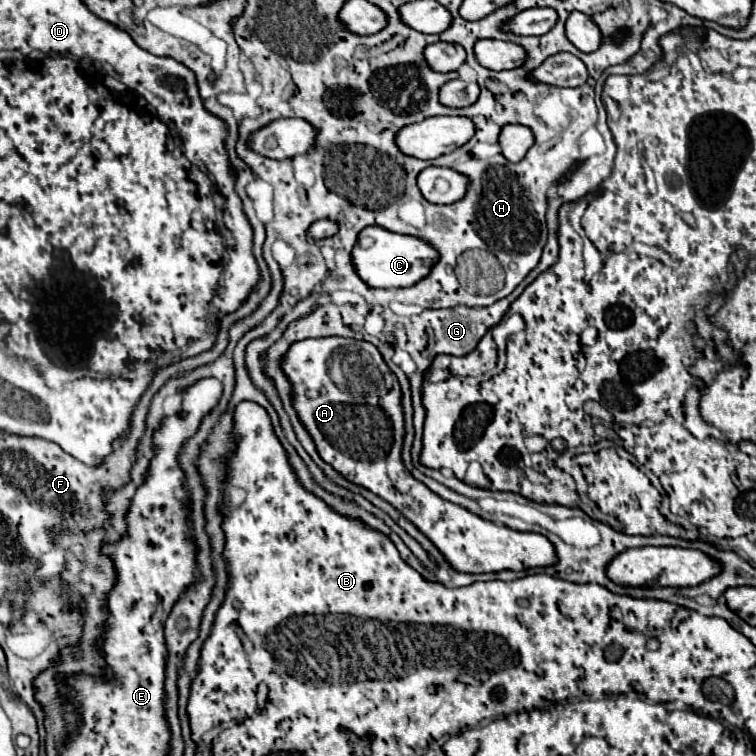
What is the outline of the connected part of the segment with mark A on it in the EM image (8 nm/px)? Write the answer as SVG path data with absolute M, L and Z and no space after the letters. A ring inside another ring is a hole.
M321 337L303 339L293 343L283 355L281 369L291 381L293 407L299 421L315 441L317 453L347 481L369 489L387 503L391 503L407 521L411 521L431 543L443 553L445 561L461 573L499 573L505 569L525 571L527 567L547 567L557 561L555 547L547 537L539 533L521 533L505 525L485 521L467 509L449 503L429 491L423 483L413 479L401 461L403 445L403 411L401 411L401 389L397 377L389 371L383 357L373 355L373 363L379 367L383 381L375 391L375 401L359 403L351 393L335 387L327 373L327 359L333 349L343 345L359 345L357 339L345 337ZM353 437L357 445L353 447Z

